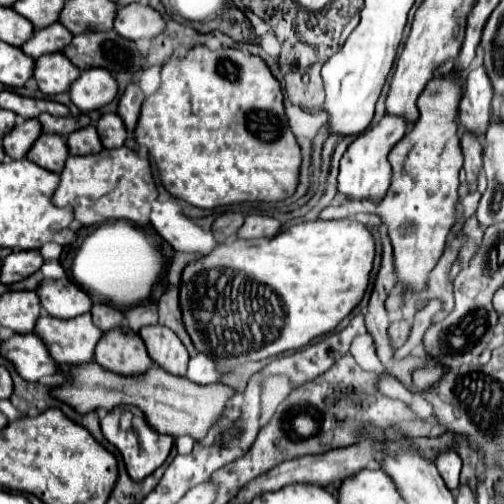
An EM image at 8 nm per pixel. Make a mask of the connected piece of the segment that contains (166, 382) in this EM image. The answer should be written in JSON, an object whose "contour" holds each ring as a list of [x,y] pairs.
{"contour":[[[93,361],[93,365],[77,365],[77,367],[73,367],[73,365],[61,365],[61,367],[69,369],[73,381],[57,387],[55,389],[55,397],[59,397],[61,401],[67,401],[67,405],[71,405],[75,411],[89,413],[89,411],[95,411],[99,407],[111,411],[115,405],[135,405],[135,407],[139,407],[145,413],[149,425],[155,427],[155,431],[171,435],[171,437],[189,435],[195,441],[203,441],[207,437],[207,431],[217,423],[217,419],[223,413],[229,397],[233,397],[233,393],[235,393],[231,387],[227,387],[223,383],[197,385],[197,383],[189,381],[187,377],[171,375],[165,369],[159,369],[157,365],[155,365],[155,369],[147,371],[147,377],[119,377],[117,373],[107,373],[107,369],[99,369],[99,365],[95,365],[95,361]]]}

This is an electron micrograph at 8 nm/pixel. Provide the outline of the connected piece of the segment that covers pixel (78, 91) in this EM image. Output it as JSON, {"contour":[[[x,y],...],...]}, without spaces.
{"contour":[[[91,67],[81,71],[81,75],[69,87],[71,101],[83,113],[107,105],[109,101],[113,101],[115,95],[117,95],[117,83],[113,75],[103,67]]]}

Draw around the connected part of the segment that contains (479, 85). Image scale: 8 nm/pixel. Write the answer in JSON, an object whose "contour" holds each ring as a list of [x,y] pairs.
{"contour":[[[485,67],[469,71],[463,79],[463,97],[459,101],[461,125],[467,125],[467,129],[475,129],[475,133],[481,133],[491,117],[491,99],[493,87]]]}

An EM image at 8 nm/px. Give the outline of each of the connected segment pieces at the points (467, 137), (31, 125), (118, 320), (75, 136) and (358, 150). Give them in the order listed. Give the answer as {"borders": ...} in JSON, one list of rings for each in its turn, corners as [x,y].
{"borders":[[[[463,129],[461,131],[461,147],[463,147],[463,157],[465,157],[463,169],[467,171],[467,181],[471,185],[471,191],[475,191],[475,187],[477,187],[475,179],[481,171],[481,139],[475,133]]],[[[25,119],[23,123],[15,125],[1,141],[5,155],[11,159],[23,159],[27,155],[27,149],[35,143],[35,137],[39,137],[41,125],[37,119]]],[[[97,303],[97,305],[93,305],[91,315],[95,317],[95,325],[101,325],[103,331],[117,329],[117,327],[121,327],[123,321],[125,321],[123,311],[119,311],[119,309],[113,307],[113,305],[107,305],[107,303]]],[[[93,125],[81,127],[77,131],[73,131],[67,137],[67,145],[69,145],[69,153],[71,155],[83,155],[83,153],[99,153],[99,149],[103,149],[97,129]]],[[[385,115],[375,127],[369,127],[363,135],[359,135],[341,157],[337,191],[343,193],[347,199],[367,199],[371,203],[379,203],[391,185],[391,165],[387,161],[387,155],[405,135],[405,131],[407,123],[401,117]]]]}

